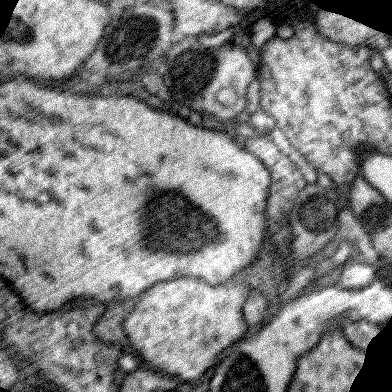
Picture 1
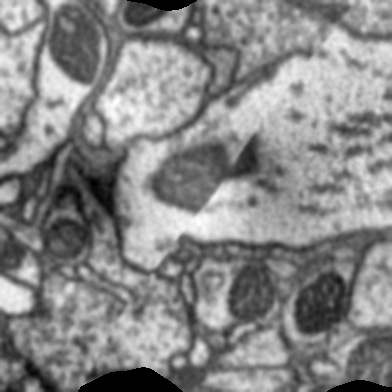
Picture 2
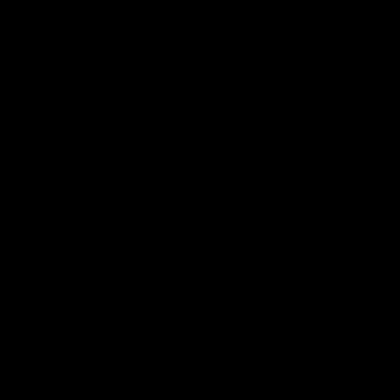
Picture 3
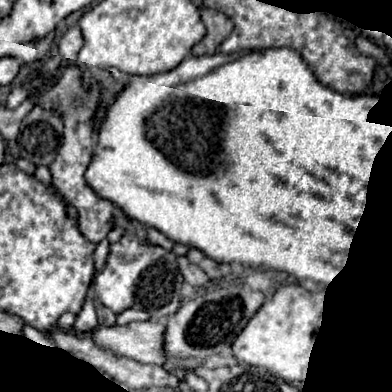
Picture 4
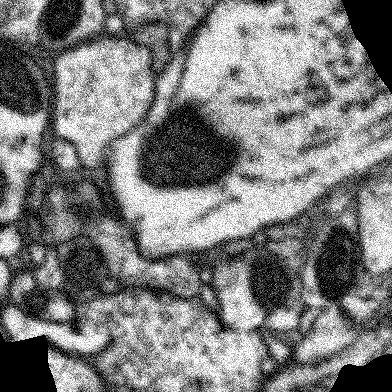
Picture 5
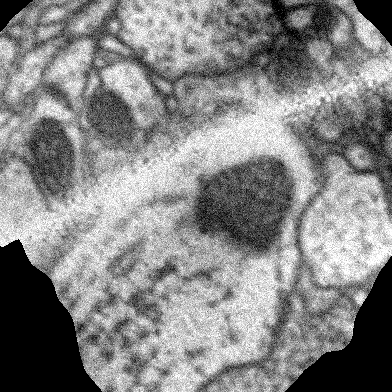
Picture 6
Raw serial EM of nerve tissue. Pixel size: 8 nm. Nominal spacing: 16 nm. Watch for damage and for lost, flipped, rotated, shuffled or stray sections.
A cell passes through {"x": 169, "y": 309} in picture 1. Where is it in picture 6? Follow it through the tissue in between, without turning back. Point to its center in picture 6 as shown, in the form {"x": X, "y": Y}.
{"x": 347, "y": 235}

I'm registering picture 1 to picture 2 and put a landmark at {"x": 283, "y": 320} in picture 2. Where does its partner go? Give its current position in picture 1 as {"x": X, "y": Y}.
{"x": 172, "y": 37}

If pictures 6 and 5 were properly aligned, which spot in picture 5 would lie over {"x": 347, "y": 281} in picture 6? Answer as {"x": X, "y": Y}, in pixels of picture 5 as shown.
{"x": 119, "y": 43}

